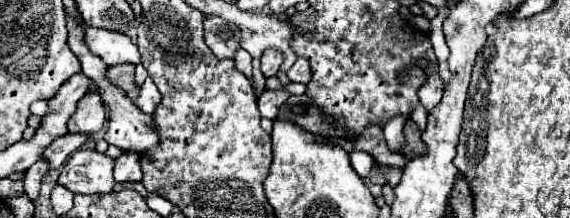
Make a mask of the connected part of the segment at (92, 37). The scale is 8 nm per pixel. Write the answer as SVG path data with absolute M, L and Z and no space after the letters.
M86 27L86 43L90 51L94 51L106 65L120 65L120 63L140 63L138 47L132 43L132 39L120 31L108 31L108 29L96 29Z

